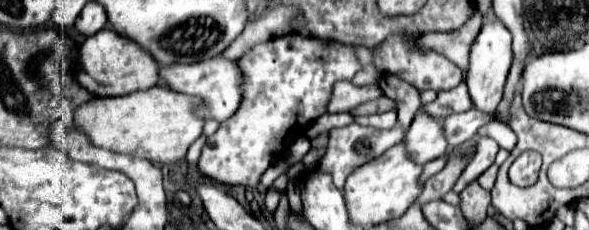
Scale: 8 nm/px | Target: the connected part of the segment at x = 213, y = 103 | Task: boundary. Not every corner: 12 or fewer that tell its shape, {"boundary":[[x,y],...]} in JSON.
{"boundary":[[225,57],[161,67],[171,91],[199,97],[221,123],[241,103],[241,71]]}

